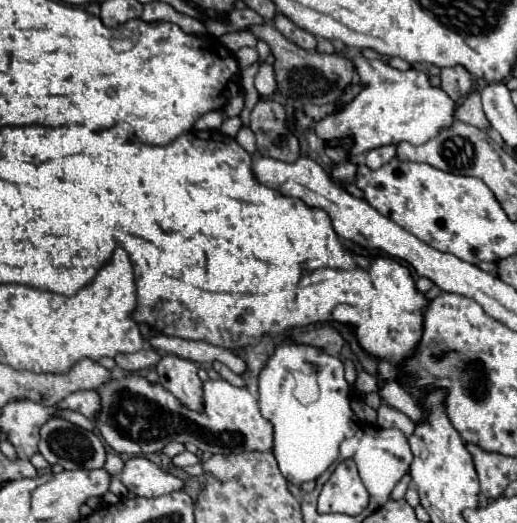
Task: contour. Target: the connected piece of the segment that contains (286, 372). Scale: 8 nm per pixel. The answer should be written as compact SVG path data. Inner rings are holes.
M281 343L259 375L261 415L273 423L273 455L281 475L293 485L315 481L337 459L339 445L359 429L359 419L349 407L349 387L343 379L343 363L315 347ZM299 371L315 375L319 397L311 405L301 405L293 394Z

